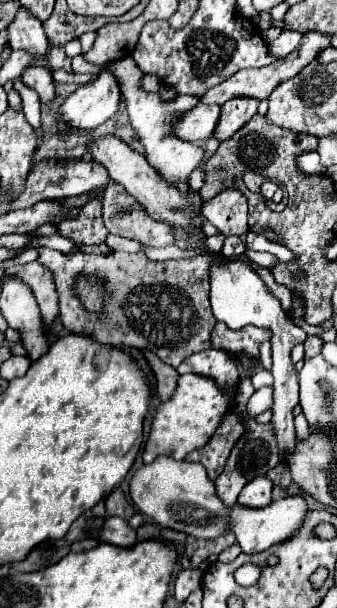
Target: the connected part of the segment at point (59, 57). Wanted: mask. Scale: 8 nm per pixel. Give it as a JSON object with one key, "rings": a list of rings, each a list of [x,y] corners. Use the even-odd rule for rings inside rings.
{"rings":[[[53,47],[48,50],[42,59],[42,62],[46,62],[52,70],[58,70],[60,68],[65,69],[69,73],[73,73],[71,67],[71,58],[65,54],[63,47]]]}

